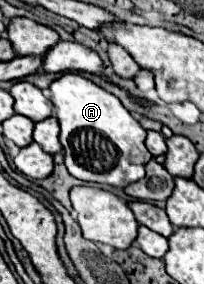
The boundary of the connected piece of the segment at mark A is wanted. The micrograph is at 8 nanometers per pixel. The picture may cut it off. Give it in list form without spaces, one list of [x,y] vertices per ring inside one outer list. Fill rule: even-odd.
[[[64,74],[50,86],[50,102],[54,104],[54,116],[60,124],[60,144],[66,156],[64,164],[74,178],[126,188],[144,176],[144,164],[132,164],[130,152],[138,148],[144,158],[150,158],[144,146],[146,130],[114,94],[102,90],[82,74]]]

